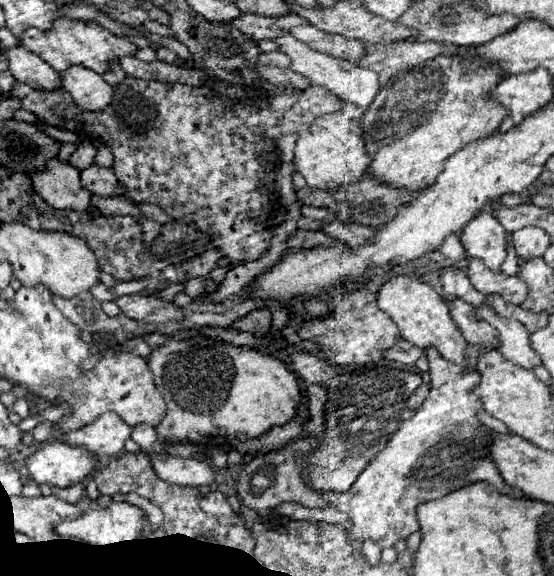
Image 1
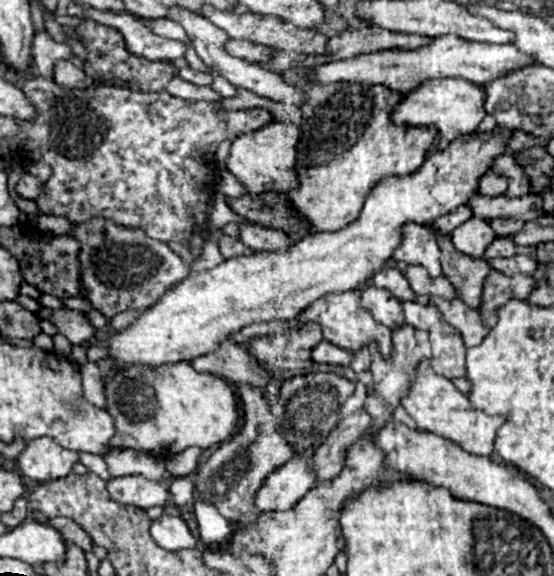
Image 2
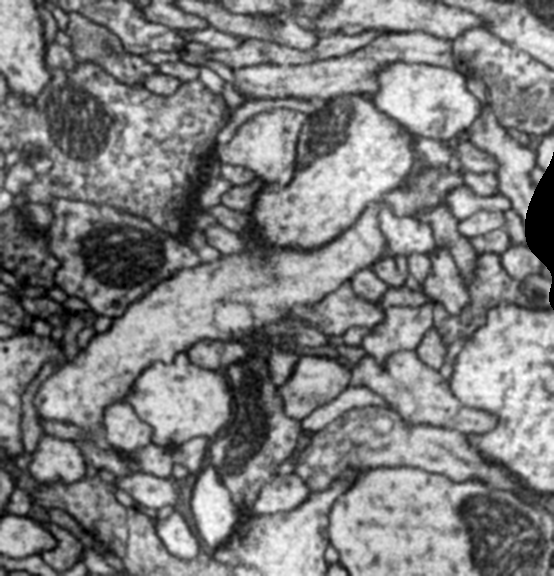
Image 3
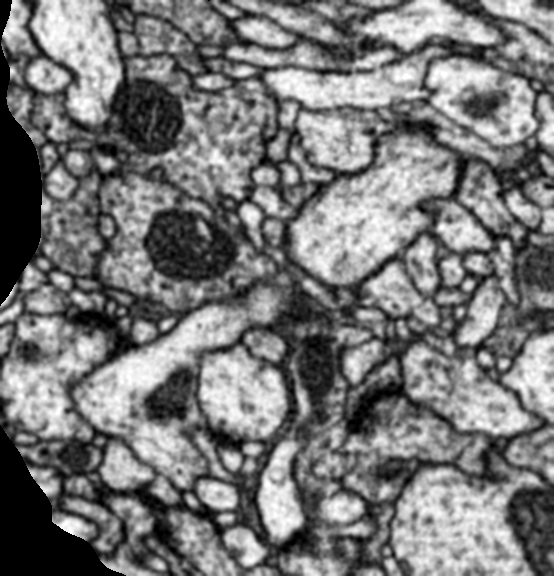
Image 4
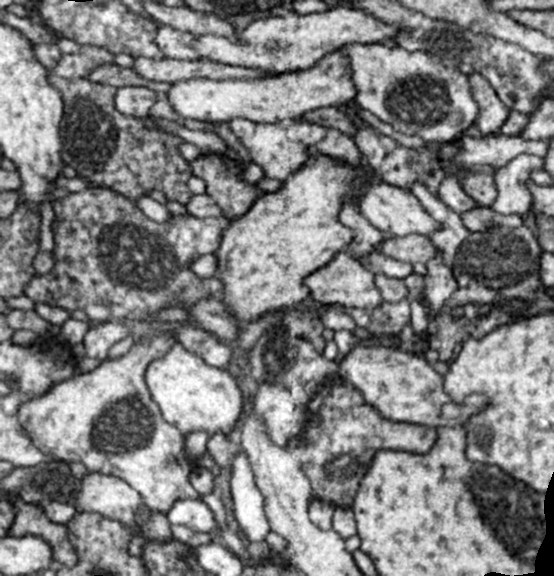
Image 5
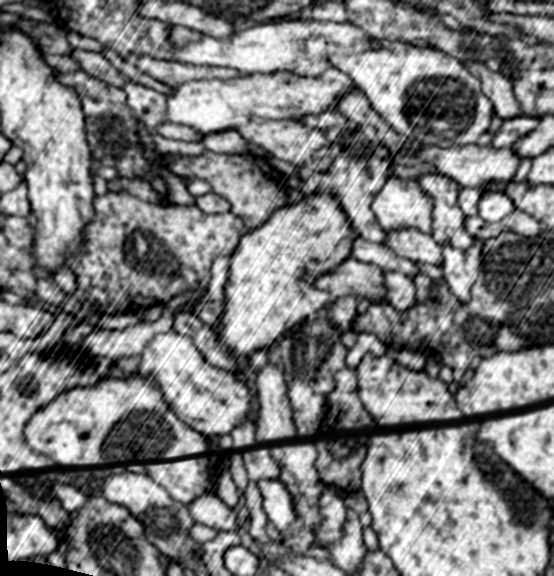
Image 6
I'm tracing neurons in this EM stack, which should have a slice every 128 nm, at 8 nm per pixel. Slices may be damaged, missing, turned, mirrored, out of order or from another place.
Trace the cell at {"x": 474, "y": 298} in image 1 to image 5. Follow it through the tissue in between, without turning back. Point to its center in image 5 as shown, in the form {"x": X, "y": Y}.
{"x": 376, "y": 262}

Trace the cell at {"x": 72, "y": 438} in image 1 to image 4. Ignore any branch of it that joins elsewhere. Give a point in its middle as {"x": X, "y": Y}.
{"x": 120, "y": 471}

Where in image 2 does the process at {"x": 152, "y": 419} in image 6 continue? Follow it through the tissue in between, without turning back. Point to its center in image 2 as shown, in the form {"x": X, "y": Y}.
{"x": 192, "y": 320}

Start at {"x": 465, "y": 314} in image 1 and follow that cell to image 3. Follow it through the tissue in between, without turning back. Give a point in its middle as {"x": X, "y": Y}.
{"x": 367, "y": 284}

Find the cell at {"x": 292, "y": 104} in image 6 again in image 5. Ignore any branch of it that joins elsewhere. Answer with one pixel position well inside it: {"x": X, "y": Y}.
{"x": 270, "y": 99}

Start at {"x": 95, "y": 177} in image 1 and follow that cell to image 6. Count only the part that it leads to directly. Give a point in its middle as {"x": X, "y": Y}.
{"x": 3, "y": 179}

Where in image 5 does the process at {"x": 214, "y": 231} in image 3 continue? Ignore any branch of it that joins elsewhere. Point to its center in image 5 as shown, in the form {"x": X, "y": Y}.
{"x": 105, "y": 263}

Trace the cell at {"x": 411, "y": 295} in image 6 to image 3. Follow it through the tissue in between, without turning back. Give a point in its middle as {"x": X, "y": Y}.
{"x": 396, "y": 296}

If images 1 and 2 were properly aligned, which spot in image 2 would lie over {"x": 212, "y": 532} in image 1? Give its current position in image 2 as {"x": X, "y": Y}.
{"x": 155, "y": 551}

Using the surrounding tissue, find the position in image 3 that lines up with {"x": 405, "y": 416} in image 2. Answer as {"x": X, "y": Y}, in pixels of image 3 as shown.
{"x": 403, "y": 412}

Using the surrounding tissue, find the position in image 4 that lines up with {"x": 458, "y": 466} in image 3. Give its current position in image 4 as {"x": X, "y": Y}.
{"x": 517, "y": 473}

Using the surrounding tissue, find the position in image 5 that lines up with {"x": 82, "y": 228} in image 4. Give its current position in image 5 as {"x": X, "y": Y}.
{"x": 28, "y": 253}

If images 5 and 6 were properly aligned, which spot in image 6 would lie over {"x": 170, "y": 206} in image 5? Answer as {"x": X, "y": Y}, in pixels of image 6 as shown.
{"x": 190, "y": 213}

